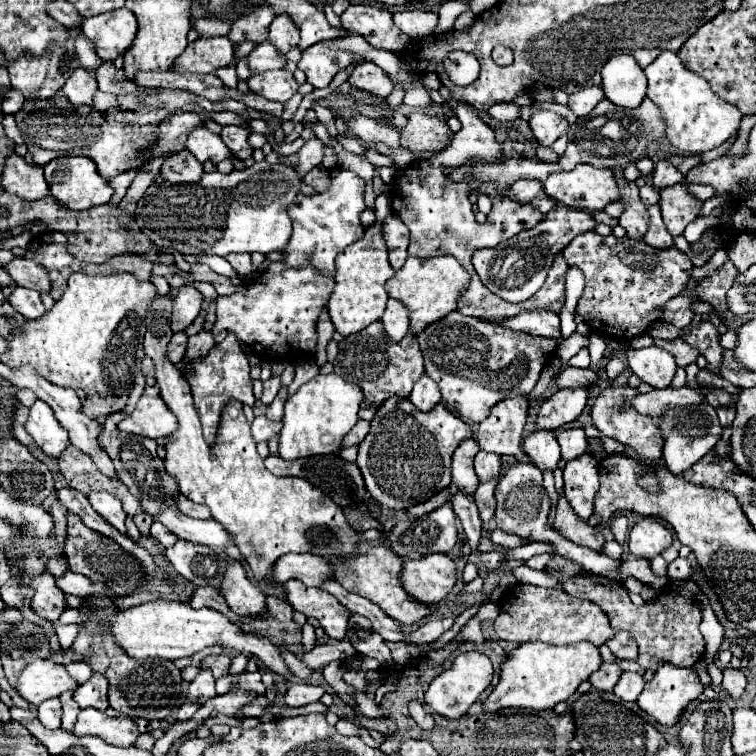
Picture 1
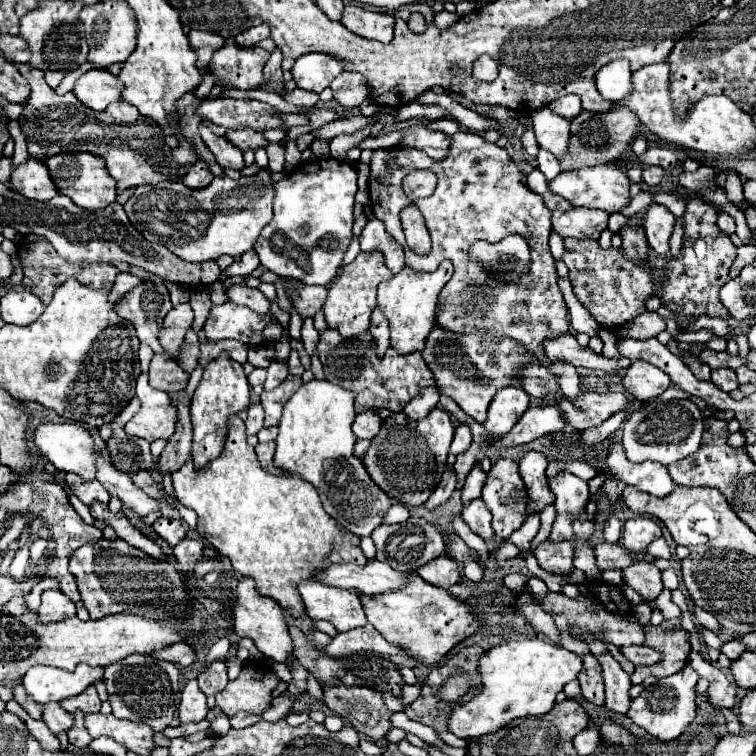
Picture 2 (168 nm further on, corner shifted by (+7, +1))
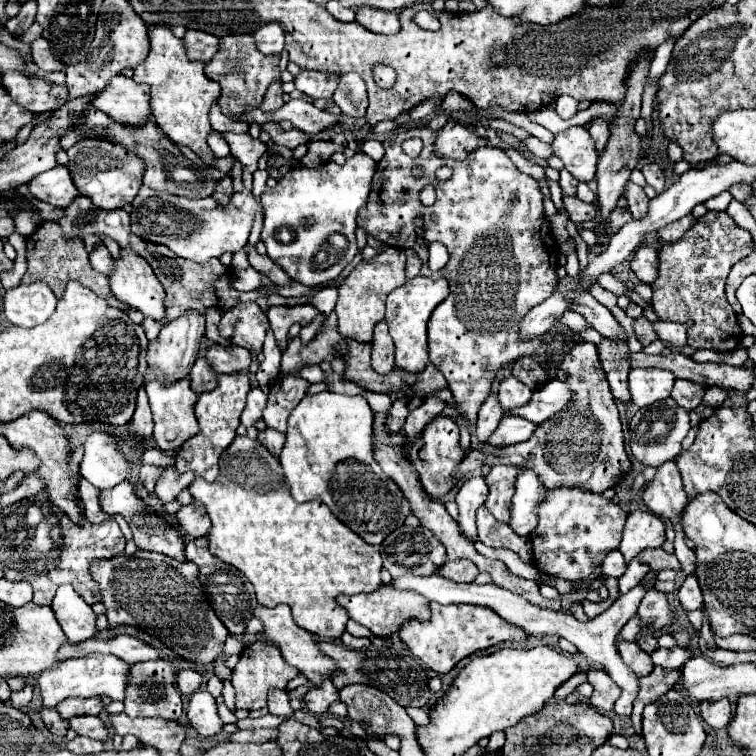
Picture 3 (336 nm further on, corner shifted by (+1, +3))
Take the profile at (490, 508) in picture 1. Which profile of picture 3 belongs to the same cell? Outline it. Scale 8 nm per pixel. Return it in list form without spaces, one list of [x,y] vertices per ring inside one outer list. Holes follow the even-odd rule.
[[[486,507],[478,509],[478,539],[490,547],[512,549],[524,561],[532,559],[532,545],[528,537],[522,539],[506,523],[496,521],[494,515]]]

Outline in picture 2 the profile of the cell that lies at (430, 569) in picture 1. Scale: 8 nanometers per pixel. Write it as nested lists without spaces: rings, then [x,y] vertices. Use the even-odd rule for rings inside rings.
[[[440,555],[438,559],[432,559],[430,563],[422,565],[416,573],[426,583],[442,587],[442,589],[448,589],[454,583],[458,583],[458,563],[448,559],[448,557],[444,557],[444,555]]]

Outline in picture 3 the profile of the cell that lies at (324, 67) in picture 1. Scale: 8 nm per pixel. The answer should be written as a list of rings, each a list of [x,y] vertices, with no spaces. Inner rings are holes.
[[[304,69],[300,75],[296,75],[294,83],[298,91],[312,99],[332,99],[338,85],[338,77],[334,73]]]

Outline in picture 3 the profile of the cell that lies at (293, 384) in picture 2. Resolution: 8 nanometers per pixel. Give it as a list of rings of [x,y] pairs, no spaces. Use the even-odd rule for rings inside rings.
[[[282,377],[278,379],[268,393],[268,405],[264,409],[264,421],[276,431],[286,431],[286,421],[292,409],[302,401],[310,383],[302,377]]]

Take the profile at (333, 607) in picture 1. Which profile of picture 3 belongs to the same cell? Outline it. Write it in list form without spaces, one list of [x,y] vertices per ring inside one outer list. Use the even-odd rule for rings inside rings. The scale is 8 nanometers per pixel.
[[[388,585],[372,593],[338,597],[338,603],[350,613],[350,619],[366,625],[374,637],[388,637],[388,635],[394,637],[400,631],[400,625],[404,625],[404,621],[410,621],[410,619],[418,619],[418,621],[430,619],[430,601],[426,597],[418,597],[418,593],[412,593],[412,591],[390,589]]]

